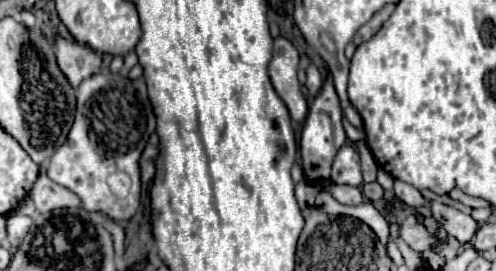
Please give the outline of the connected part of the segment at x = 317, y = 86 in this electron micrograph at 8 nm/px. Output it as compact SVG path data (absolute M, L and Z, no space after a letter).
M311 64L311 66L307 68L307 82L305 82L305 88L307 88L309 98L317 96L317 92L321 90L321 86L323 86L323 76L321 76L321 72L317 70L317 66Z

